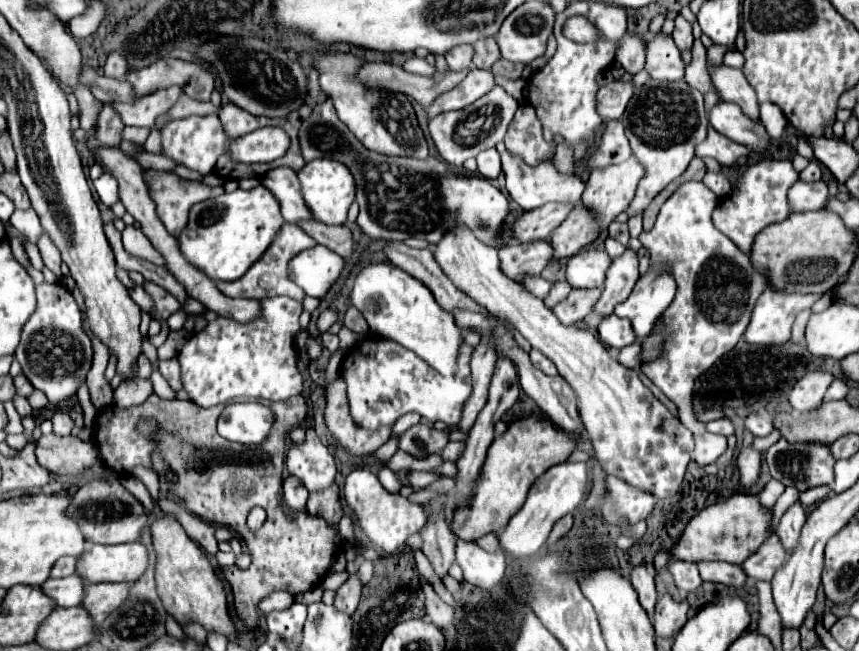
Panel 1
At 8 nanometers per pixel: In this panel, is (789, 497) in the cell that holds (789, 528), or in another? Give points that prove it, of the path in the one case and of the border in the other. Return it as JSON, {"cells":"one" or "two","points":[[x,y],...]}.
{"cells":"two","points":[[774,529],[778,526],[778,523],[780,522],[782,515],[784,515],[784,513],[792,505],[794,505],[794,503],[799,502]]}

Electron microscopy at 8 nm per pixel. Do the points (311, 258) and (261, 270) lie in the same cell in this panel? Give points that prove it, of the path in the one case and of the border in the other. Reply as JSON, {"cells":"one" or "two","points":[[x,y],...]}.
{"cells":"two","points":[[305,296],[302,289],[290,279],[287,266],[300,251],[311,249],[317,244]]}

